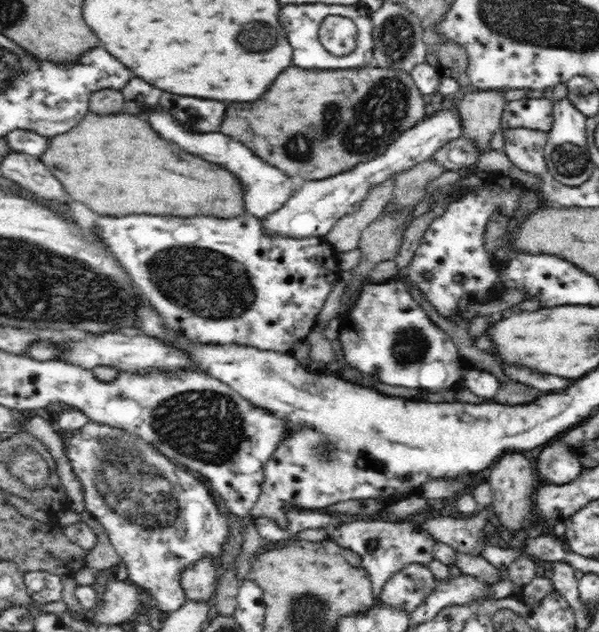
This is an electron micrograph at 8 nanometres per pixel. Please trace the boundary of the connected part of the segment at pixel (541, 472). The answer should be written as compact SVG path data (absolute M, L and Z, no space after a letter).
M554 440L539 454L536 475L553 484L567 484L575 480L583 468L579 459L579 453L568 450L564 444Z

